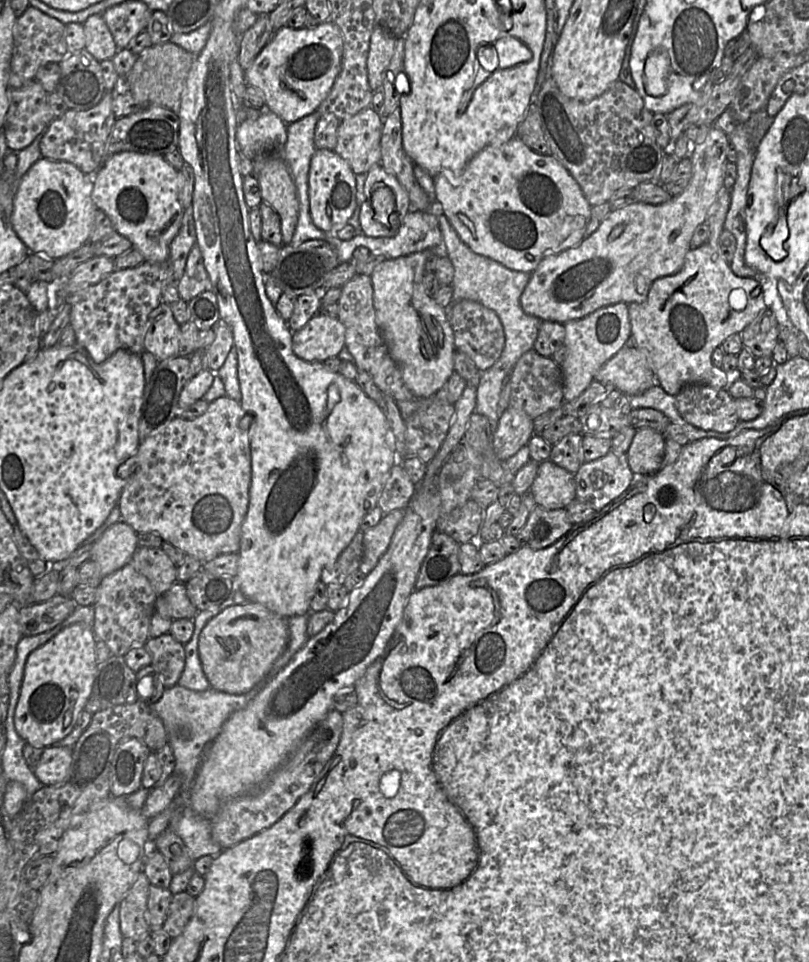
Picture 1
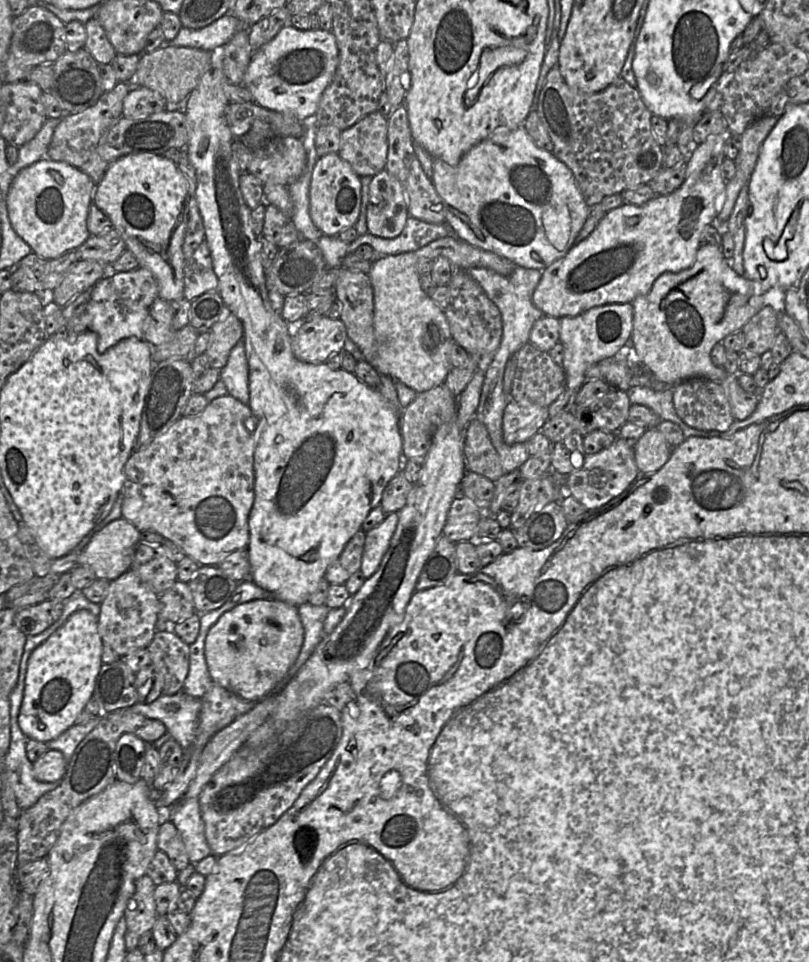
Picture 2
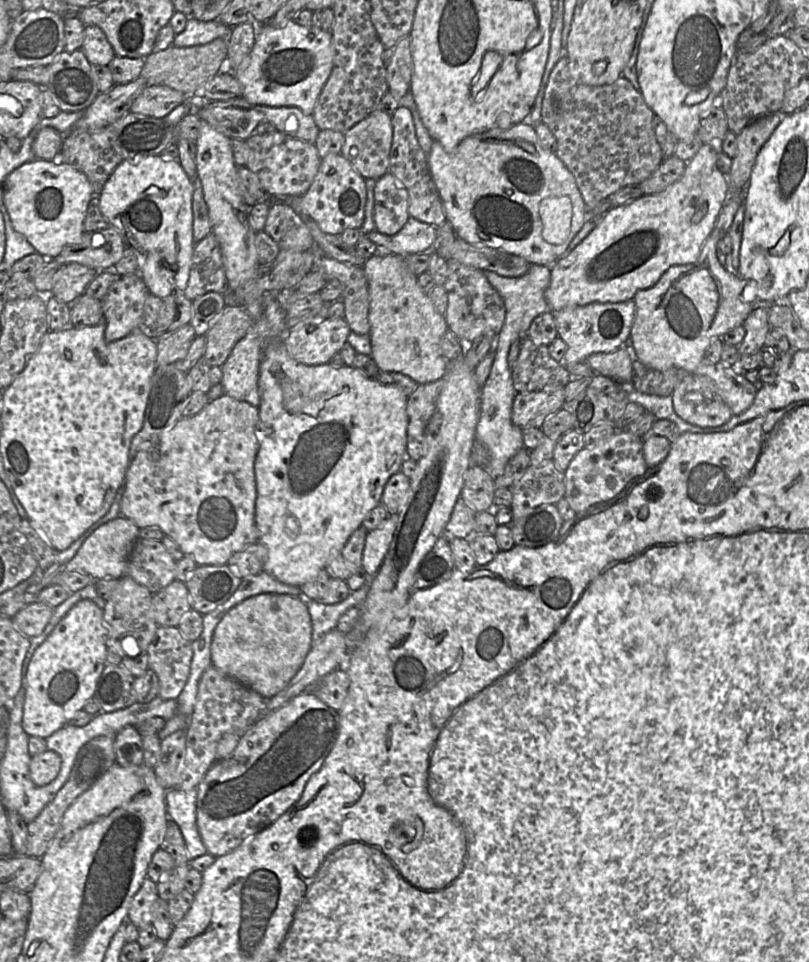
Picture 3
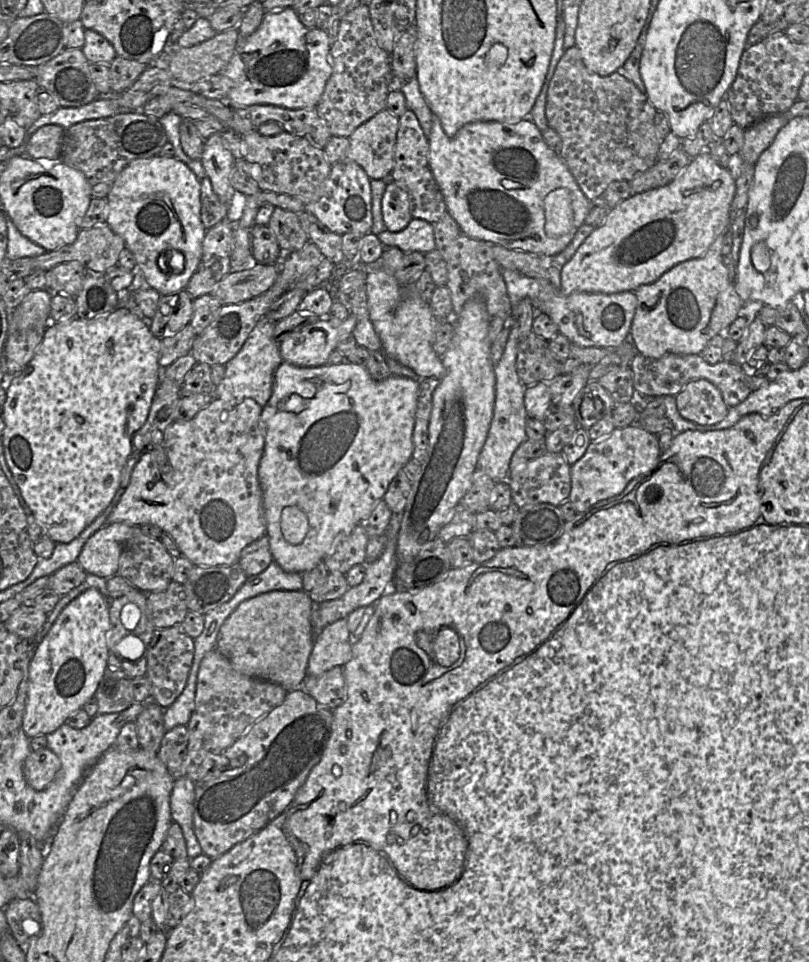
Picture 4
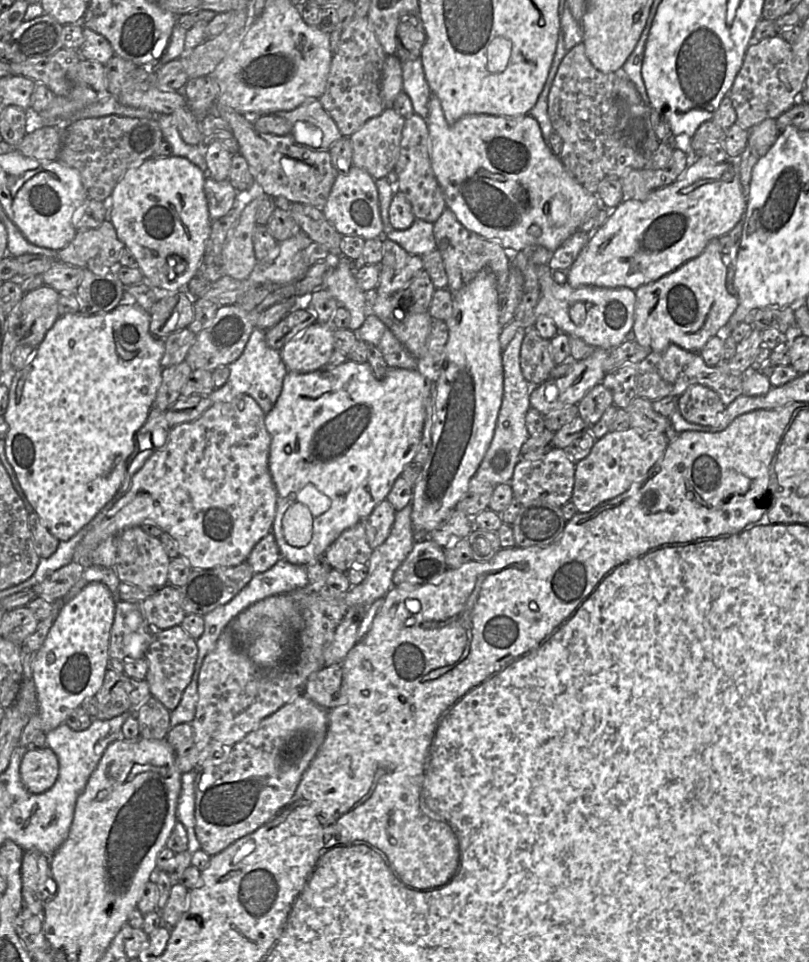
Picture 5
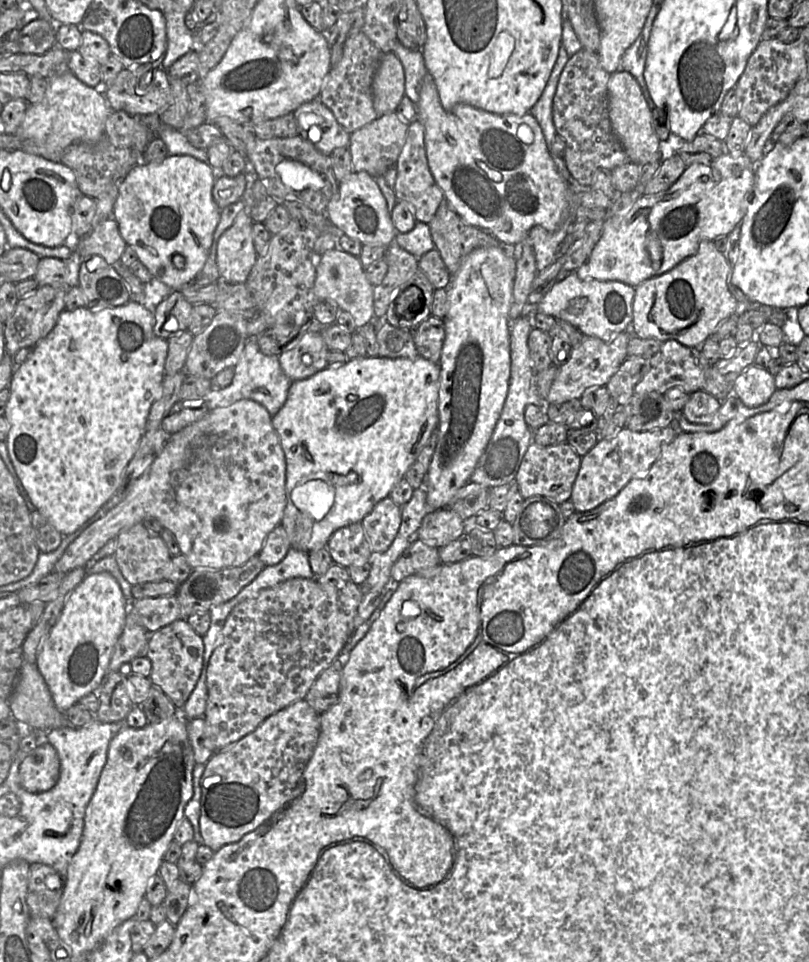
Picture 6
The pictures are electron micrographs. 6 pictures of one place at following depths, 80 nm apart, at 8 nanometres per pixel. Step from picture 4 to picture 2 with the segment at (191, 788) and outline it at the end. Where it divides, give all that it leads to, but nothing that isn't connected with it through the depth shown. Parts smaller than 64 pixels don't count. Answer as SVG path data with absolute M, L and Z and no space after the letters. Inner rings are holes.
M198 798L185 800L166 809L164 817L172 821L180 832L190 863L197 863L211 855Z

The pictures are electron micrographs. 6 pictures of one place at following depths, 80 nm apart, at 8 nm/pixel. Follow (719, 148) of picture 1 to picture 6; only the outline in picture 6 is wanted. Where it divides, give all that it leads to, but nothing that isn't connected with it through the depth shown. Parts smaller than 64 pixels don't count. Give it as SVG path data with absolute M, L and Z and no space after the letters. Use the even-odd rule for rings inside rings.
M727 152L710 163L693 164L666 191L642 195L635 201L618 226L606 223L601 237L588 260L575 272L580 280L620 281L632 287L670 271L694 255L701 241L714 241L727 236L739 224L753 195L756 164L745 154L733 157Z

